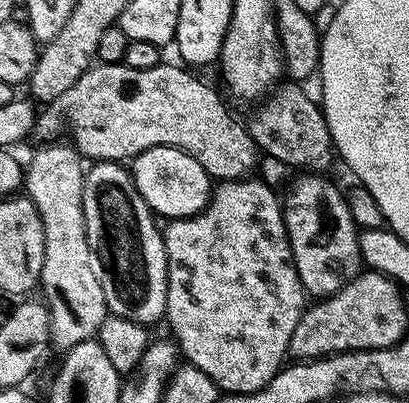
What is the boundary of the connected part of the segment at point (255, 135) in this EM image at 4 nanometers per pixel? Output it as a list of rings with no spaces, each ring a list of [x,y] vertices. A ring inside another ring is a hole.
[[[159,62],[148,70],[132,70],[132,66],[123,63],[95,63],[87,72],[80,74],[80,78],[76,78],[76,86],[64,90],[60,98],[49,101],[43,107],[46,109],[37,113],[33,139],[38,139],[38,142],[54,142],[61,137],[58,135],[62,131],[66,131],[70,135],[67,136],[69,143],[78,149],[79,156],[90,162],[130,162],[152,146],[172,146],[196,158],[196,162],[204,166],[206,173],[218,182],[249,177],[253,173],[250,171],[258,164],[258,148],[290,168],[302,168],[298,170],[309,170],[314,174],[329,173],[326,171],[329,170],[330,163],[336,160],[334,139],[330,136],[325,114],[316,103],[315,97],[313,100],[302,89],[305,87],[294,82],[283,83],[269,99],[257,105],[258,113],[250,120],[249,132],[240,121],[234,120],[233,114],[226,109],[222,102],[223,93],[219,89],[218,93],[212,85],[197,80],[190,73],[193,71],[174,64]]]

